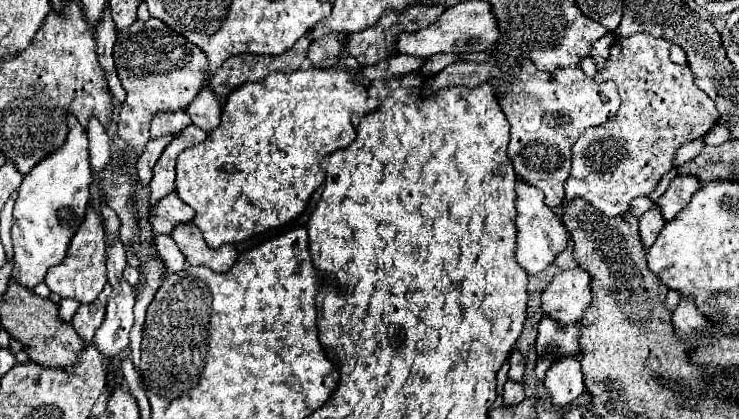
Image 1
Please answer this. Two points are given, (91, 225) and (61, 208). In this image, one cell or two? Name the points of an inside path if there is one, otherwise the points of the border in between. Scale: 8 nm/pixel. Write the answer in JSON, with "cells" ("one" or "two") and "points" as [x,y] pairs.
{"cells":"two","points":[[43,282],[48,268],[56,266],[66,257],[71,237],[74,236],[78,226],[82,223],[86,208],[90,204]]}

